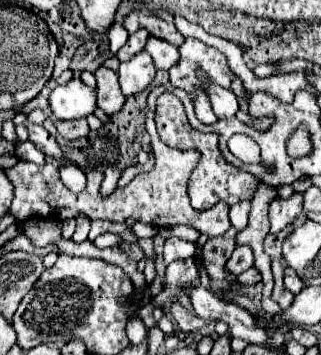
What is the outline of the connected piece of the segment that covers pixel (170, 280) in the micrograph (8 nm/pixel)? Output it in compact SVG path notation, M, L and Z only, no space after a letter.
M195 258L189 260L175 260L167 266L167 286L165 290L155 298L157 304L165 304L165 302L173 302L175 294L181 290L181 286L189 286L189 282L197 282L199 280L199 272L195 266Z

